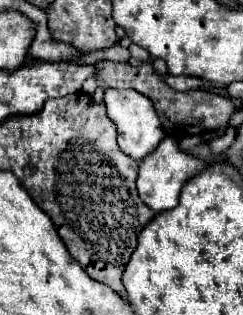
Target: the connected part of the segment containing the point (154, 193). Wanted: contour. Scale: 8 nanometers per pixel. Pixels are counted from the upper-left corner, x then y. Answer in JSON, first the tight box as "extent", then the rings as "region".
{"extent":[136,136,206,212],"region":[[[166,136],[152,154],[148,154],[146,158],[140,160],[140,170],[138,170],[138,180],[136,180],[140,200],[144,204],[148,204],[154,212],[174,208],[178,204],[178,196],[180,196],[182,186],[188,182],[188,178],[198,174],[204,166],[206,166],[206,162],[194,160],[190,154],[180,150],[180,146],[174,138]]]}

